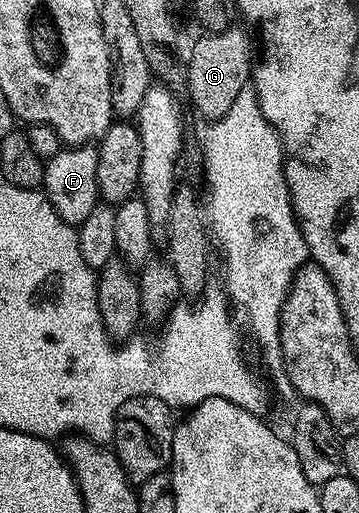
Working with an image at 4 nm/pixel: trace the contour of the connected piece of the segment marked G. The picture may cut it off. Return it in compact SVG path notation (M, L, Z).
M230 25L225 31L211 31L203 36L203 39L195 41L190 51L190 64L187 62L184 67L186 91L195 109L206 121L213 121L228 113L232 101L236 101L247 86L252 75L252 55L250 59L250 39L238 25Z

